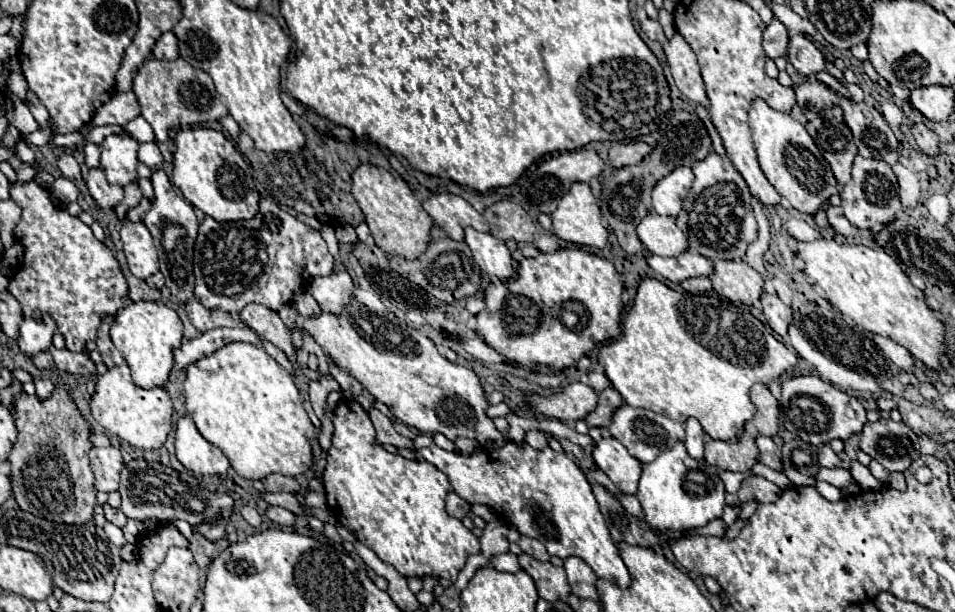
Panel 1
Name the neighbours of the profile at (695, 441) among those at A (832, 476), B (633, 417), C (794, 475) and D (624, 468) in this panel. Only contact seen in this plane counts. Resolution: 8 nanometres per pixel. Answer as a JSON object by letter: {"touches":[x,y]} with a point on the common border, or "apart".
{"A":"apart","B":{"touches":[684,431]},"C":"apart","D":"apart"}

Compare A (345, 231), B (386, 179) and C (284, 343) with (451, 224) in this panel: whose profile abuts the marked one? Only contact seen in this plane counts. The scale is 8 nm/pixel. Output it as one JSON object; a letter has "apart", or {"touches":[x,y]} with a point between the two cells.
{"A":"apart","B":{"touches":[426,212]},"C":"apart"}

